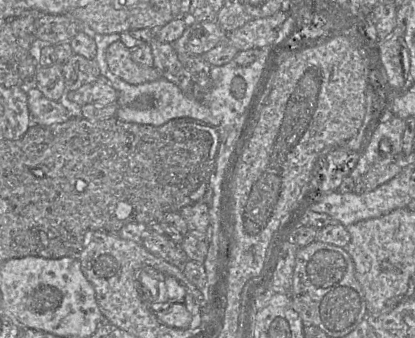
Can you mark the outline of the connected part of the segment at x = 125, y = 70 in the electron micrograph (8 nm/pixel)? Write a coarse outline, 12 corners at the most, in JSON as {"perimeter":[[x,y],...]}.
{"perimeter":[[121,40],[106,51],[110,71],[130,84],[161,78],[132,59]]}

